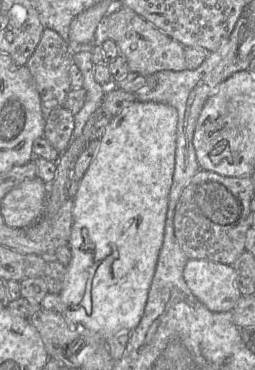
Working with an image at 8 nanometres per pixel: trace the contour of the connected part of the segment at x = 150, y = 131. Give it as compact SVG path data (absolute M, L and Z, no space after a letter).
M137 100L130 106L124 108L119 114L111 118L111 121L100 139L98 152L79 182L77 193L73 198L73 223L68 241L71 260L66 266L63 286L59 292L63 302L62 315L69 322L82 325L85 329L97 333L103 339L108 339L120 331L133 331L143 316L148 299L149 288L164 240L169 194L175 170L177 123L177 110L168 104L140 102Z

